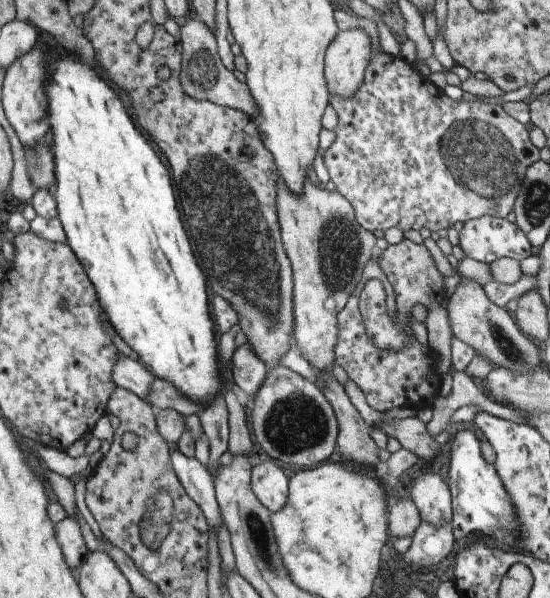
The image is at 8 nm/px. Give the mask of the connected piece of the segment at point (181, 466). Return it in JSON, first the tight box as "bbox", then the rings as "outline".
{"bbox":[170,450,222,532],"outline":[[[179,450],[170,455],[173,469],[187,495],[202,509],[208,527],[219,532],[222,517],[214,490],[214,476],[199,460],[184,456]]]}

